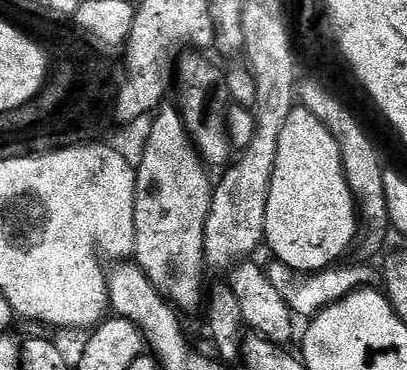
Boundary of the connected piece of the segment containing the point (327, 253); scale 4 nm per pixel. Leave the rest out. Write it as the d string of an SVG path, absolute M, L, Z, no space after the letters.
M297 107L289 115L289 119L285 119L285 127L281 131L281 143L277 143L277 163L273 167L273 179L269 187L269 203L265 211L265 238L266 248L271 248L271 253L276 262L280 265L287 265L290 269L304 275L309 273L322 273L324 269L330 269L336 263L342 262L343 257L347 253L347 248L354 246L357 241L357 232L355 233L355 223L357 227L357 206L355 199L350 191L349 183L346 181L346 173L343 170L342 155L339 150L338 143L335 142L333 135L327 130L325 123L317 119L305 108Z

